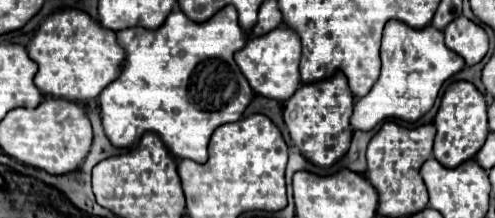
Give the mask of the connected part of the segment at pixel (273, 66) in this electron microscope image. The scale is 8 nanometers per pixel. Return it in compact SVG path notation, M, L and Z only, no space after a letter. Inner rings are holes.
M277 27L261 37L253 37L247 45L235 53L235 61L241 73L247 77L251 89L263 97L287 101L301 85L299 64L301 59L301 39L289 27Z

